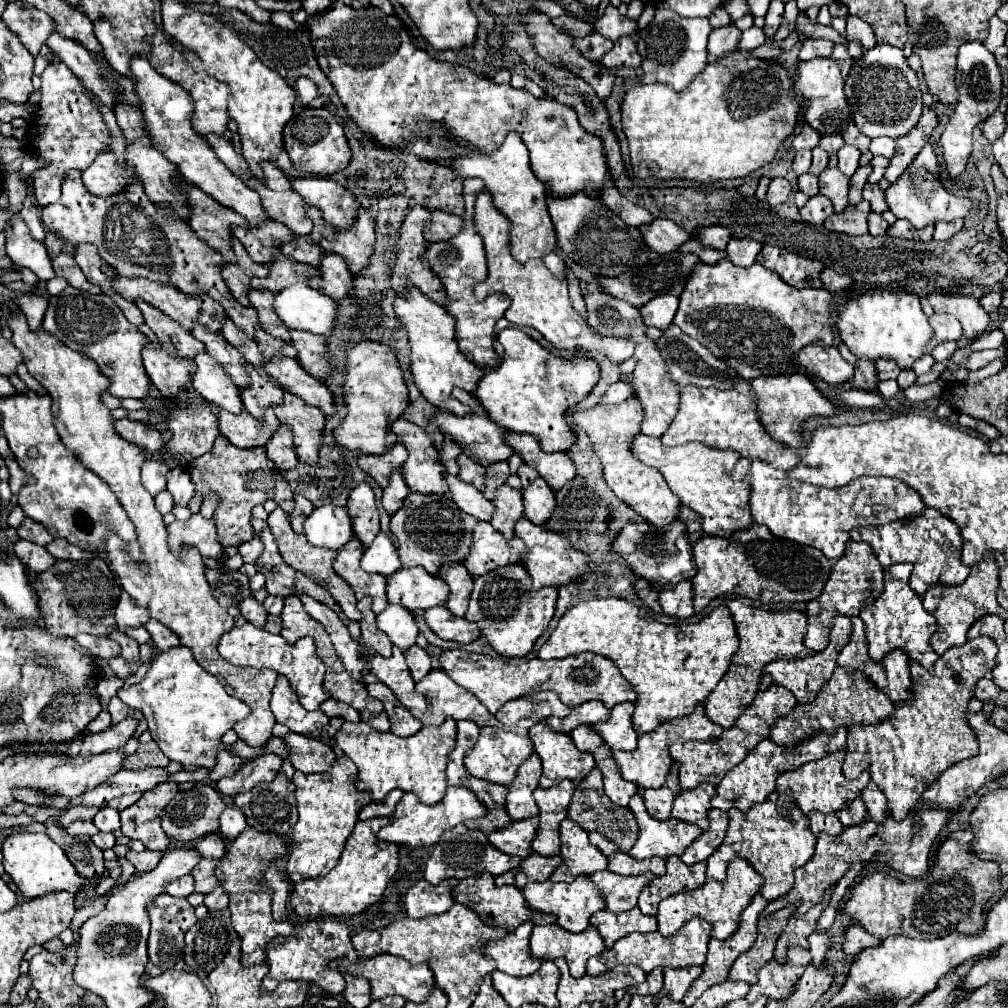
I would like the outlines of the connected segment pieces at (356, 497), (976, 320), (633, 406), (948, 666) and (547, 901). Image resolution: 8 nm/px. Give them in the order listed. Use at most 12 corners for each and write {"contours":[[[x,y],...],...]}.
{"contours":[[[357,484],[347,500],[355,536],[363,548],[379,532],[373,490]],[[931,294],[935,312],[955,316],[963,336],[979,338],[991,326],[991,316],[977,298]],[[637,398],[573,412],[613,494],[653,526],[677,518],[659,470],[631,454]],[[997,644],[949,648],[909,660],[911,698],[847,728],[903,820],[951,764],[977,754],[965,720]],[[589,876],[565,884],[529,882],[531,910],[557,916],[569,932],[587,930],[605,908]]]}

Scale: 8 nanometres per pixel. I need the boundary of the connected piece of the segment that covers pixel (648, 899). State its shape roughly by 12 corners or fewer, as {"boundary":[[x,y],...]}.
{"boundary":[[667,858],[667,872],[639,894],[639,910],[655,916],[661,900],[705,882],[705,862]]}

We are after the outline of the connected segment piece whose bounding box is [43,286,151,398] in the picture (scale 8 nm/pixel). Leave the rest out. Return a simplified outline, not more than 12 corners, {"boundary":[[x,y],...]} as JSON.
{"boundary":[[67,286],[43,328],[117,398],[147,398],[147,336],[105,294]]}

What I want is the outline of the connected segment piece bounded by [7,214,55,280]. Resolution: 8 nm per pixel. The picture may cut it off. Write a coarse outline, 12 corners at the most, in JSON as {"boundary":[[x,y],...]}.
{"boundary":[[19,214],[7,230],[7,256],[55,278],[45,244],[31,238]]}

